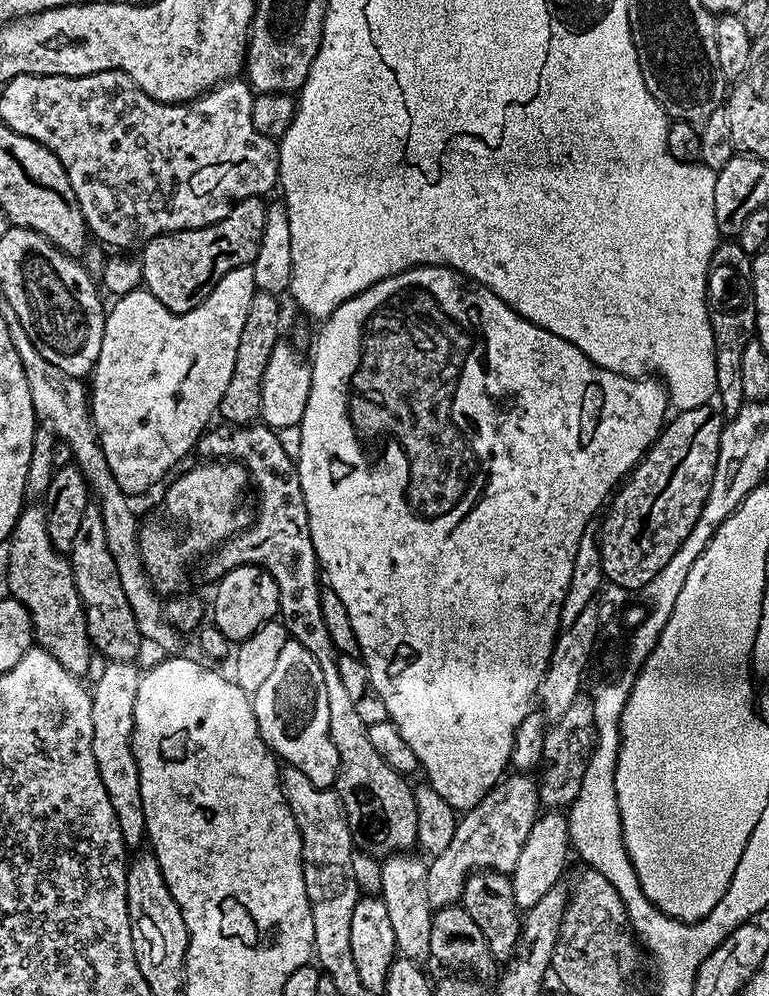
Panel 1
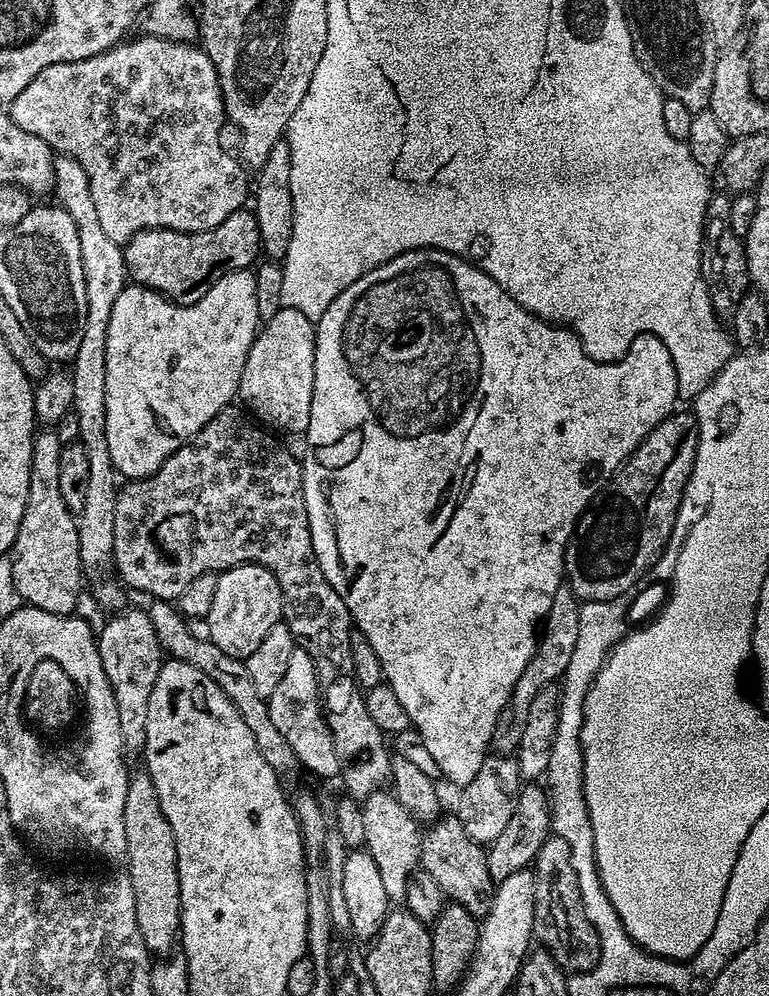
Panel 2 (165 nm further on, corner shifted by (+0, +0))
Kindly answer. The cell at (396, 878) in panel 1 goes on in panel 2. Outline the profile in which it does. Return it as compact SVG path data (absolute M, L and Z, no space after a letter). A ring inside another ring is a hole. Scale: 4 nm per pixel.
M391 791L376 792L363 801L363 806L366 818L366 850L378 866L389 901L404 902L408 894L408 884L420 868L421 829Z

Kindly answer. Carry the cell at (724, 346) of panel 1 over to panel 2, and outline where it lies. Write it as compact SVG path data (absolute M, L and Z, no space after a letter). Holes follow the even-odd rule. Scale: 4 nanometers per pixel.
M713 195L708 201L708 215L704 221L704 241L700 243L700 277L708 291L712 309L717 317L731 318L738 302L750 291L748 250L745 241L730 227L731 199Z

